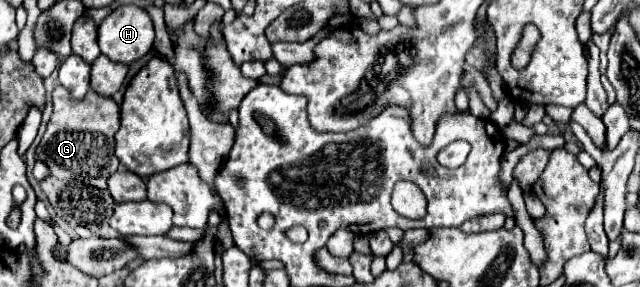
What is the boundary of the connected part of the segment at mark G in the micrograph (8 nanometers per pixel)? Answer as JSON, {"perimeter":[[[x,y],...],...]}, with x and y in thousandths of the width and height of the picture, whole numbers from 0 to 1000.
{"perimeter":[[[88,300],[81,321],[81,411],[56,516],[56,551],[66,557],[78,613],[94,627],[122,620],[150,655],[166,655],[169,613],[184,592],[188,564],[178,537],[178,467],[188,446],[188,376],[175,341],[138,321],[131,348],[116,348],[109,321]]]}

